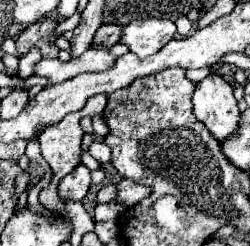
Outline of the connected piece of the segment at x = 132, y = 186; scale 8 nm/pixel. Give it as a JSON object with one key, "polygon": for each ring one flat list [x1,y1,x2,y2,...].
{"polygon":[[124,179,124,181,120,181,116,185,116,197,114,197,114,201,120,201,120,203,124,203,128,207,128,205,134,205,136,201,144,199,146,195,148,195,148,189,144,189,144,185,140,185,136,181]]}

